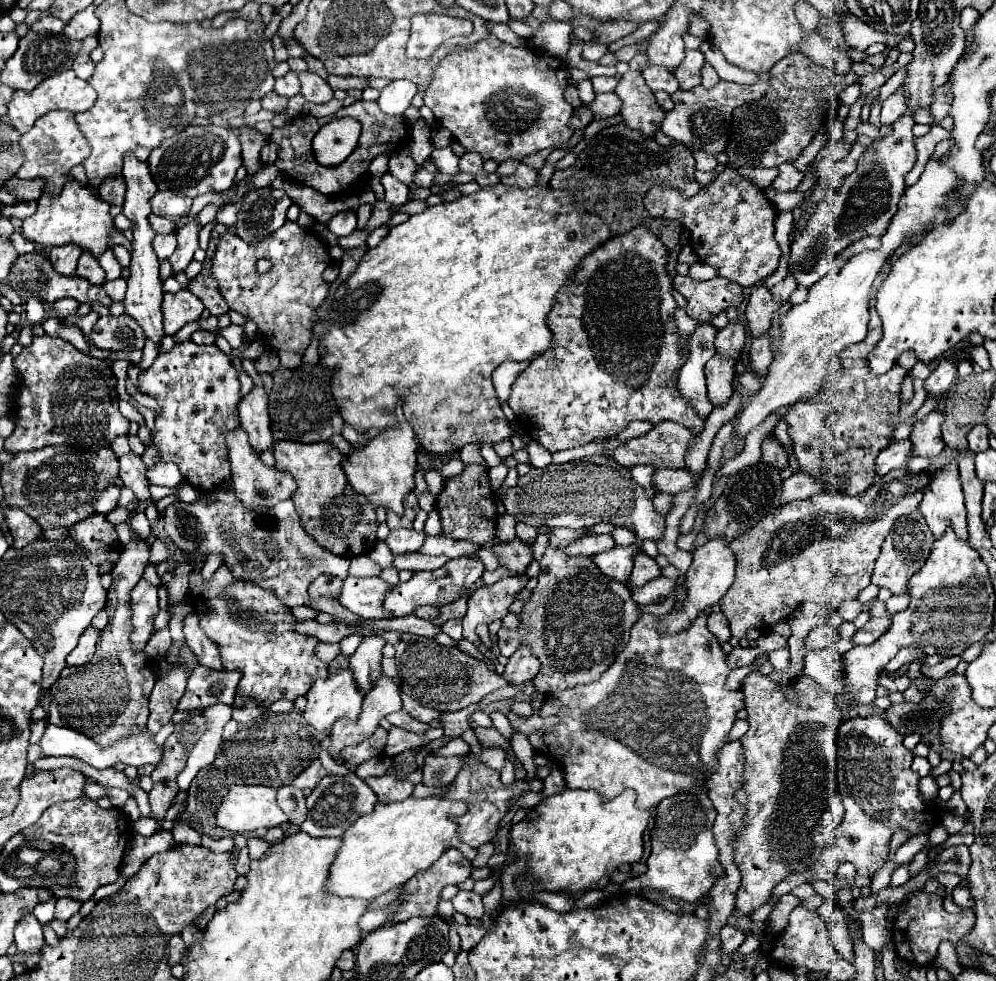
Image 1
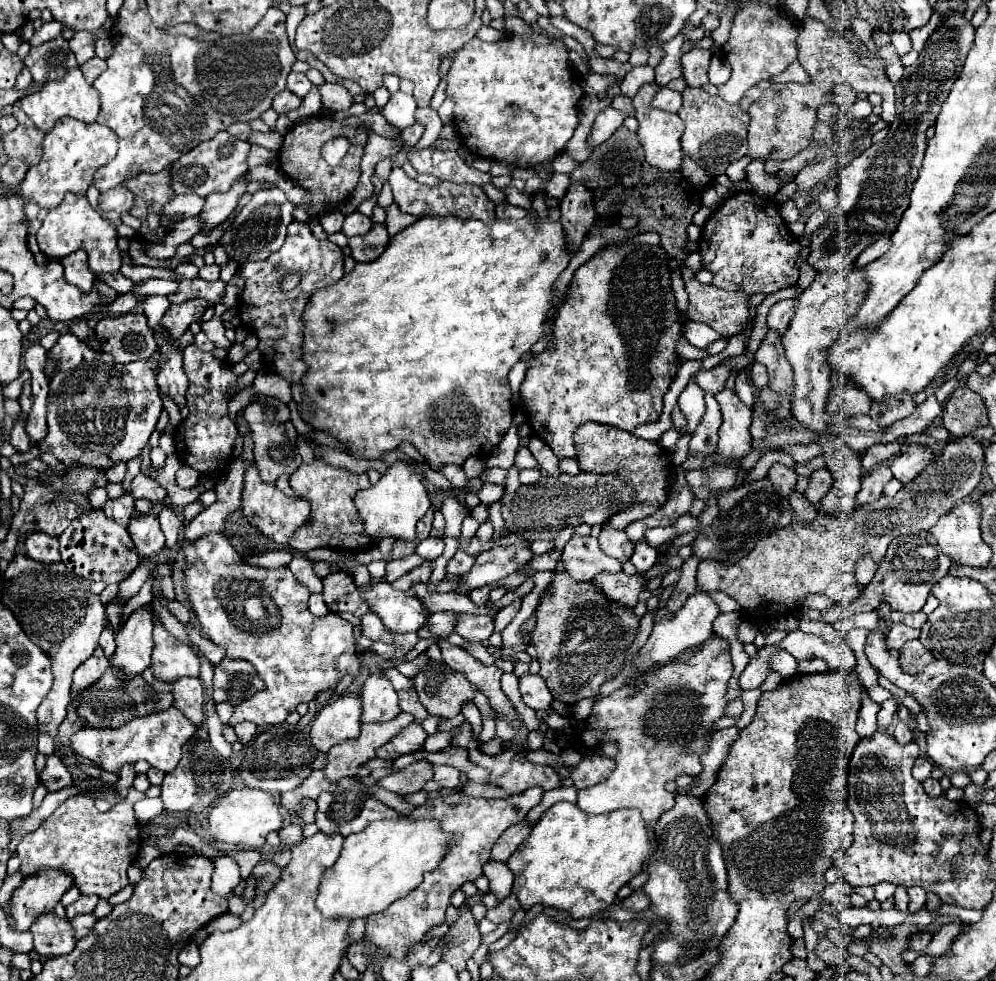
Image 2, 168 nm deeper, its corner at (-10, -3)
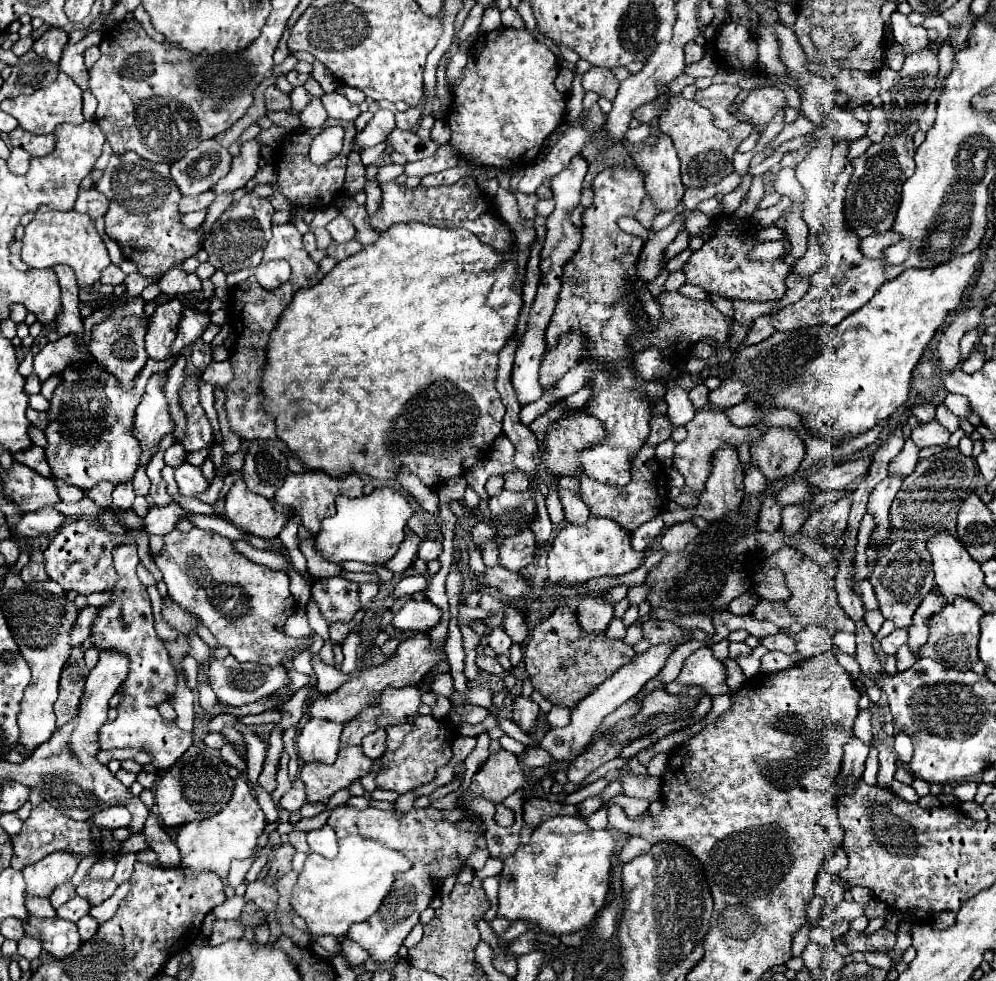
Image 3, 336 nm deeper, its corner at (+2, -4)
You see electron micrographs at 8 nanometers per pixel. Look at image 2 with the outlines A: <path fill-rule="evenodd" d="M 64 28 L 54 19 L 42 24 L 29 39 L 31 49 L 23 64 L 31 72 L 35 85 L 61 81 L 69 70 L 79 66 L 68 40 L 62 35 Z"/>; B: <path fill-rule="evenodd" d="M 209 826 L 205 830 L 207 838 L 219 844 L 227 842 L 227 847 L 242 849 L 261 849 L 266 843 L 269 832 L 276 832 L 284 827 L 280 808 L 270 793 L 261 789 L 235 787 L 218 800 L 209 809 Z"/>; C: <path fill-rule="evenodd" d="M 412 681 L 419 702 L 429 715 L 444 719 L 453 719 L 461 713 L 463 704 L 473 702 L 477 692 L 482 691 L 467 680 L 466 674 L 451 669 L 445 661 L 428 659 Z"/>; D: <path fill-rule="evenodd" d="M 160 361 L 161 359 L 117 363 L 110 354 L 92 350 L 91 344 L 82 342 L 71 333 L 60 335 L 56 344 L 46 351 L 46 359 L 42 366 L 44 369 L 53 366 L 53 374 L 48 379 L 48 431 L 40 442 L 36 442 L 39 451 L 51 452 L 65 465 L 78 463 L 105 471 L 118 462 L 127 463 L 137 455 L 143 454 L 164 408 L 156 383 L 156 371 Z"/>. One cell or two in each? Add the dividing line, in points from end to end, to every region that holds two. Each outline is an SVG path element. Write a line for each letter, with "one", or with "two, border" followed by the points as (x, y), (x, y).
A: two, border (61, 35), (46, 41), (31, 47)
B: one
C: one
D: one

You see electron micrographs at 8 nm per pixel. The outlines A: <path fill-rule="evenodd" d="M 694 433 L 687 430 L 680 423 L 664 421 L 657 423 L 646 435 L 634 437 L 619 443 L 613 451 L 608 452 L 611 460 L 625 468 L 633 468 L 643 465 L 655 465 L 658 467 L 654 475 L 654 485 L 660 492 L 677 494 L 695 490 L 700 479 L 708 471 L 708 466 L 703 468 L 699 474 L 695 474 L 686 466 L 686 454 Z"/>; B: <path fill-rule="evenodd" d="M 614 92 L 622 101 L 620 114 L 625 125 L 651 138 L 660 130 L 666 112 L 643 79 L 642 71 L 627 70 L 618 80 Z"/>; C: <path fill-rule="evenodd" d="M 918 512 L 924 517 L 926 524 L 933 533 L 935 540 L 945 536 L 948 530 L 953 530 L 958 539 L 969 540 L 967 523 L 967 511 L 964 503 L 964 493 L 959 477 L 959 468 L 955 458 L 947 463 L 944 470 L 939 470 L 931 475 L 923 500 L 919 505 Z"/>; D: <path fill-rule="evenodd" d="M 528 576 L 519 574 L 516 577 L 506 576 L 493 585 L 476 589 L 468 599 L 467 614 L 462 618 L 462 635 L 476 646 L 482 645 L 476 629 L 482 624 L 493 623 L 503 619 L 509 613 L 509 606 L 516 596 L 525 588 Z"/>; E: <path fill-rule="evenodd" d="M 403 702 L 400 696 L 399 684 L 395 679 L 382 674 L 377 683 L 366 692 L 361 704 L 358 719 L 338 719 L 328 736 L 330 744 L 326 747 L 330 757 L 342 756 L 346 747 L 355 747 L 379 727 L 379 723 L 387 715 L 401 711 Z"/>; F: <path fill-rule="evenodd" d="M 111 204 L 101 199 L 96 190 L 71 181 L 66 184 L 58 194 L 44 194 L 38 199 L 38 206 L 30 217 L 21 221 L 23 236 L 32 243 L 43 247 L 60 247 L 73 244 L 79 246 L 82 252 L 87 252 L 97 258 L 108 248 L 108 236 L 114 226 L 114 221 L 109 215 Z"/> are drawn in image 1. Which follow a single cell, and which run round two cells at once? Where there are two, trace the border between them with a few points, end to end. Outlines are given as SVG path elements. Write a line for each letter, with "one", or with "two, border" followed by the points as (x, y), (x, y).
A: two, border (686, 467), (672, 468), (658, 468)
B: one
C: one
D: one
E: one
F: one

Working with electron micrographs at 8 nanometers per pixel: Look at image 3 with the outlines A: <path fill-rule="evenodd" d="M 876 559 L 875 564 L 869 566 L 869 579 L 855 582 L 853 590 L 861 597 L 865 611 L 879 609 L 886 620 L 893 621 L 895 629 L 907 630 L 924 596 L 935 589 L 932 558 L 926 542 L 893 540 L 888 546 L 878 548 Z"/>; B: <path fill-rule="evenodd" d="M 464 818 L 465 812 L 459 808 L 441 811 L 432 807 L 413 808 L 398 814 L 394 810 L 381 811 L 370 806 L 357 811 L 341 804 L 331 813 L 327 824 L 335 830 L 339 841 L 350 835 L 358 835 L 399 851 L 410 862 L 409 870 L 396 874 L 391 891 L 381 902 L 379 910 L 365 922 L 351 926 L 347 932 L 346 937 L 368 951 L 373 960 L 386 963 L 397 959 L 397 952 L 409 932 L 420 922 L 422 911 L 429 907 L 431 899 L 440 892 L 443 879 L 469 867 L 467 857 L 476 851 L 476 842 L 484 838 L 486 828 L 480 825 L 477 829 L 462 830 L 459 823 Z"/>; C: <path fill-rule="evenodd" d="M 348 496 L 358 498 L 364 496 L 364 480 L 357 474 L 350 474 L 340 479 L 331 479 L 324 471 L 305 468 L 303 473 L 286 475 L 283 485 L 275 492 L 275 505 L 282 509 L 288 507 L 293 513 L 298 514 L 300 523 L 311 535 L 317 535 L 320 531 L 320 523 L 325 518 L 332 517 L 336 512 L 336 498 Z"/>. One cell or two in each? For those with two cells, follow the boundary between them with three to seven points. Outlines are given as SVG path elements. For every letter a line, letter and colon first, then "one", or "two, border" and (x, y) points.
A: two, border (868, 579), (878, 602), (878, 608)
B: one
C: one

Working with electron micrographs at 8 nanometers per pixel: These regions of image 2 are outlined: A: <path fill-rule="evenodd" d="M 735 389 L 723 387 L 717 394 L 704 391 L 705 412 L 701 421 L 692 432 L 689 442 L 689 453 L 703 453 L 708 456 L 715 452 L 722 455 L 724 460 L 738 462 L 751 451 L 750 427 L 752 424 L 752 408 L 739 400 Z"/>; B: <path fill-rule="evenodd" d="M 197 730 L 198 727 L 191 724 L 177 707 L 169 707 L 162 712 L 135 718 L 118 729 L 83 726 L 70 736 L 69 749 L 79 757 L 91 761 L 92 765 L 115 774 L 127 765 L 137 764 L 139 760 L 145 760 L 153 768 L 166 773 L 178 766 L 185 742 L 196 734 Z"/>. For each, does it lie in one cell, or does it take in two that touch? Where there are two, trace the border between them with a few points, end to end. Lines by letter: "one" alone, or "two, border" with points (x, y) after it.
A: two, border (714, 395), (713, 397), (718, 403), (721, 414), (721, 423), (717, 431), (717, 451)
B: one

